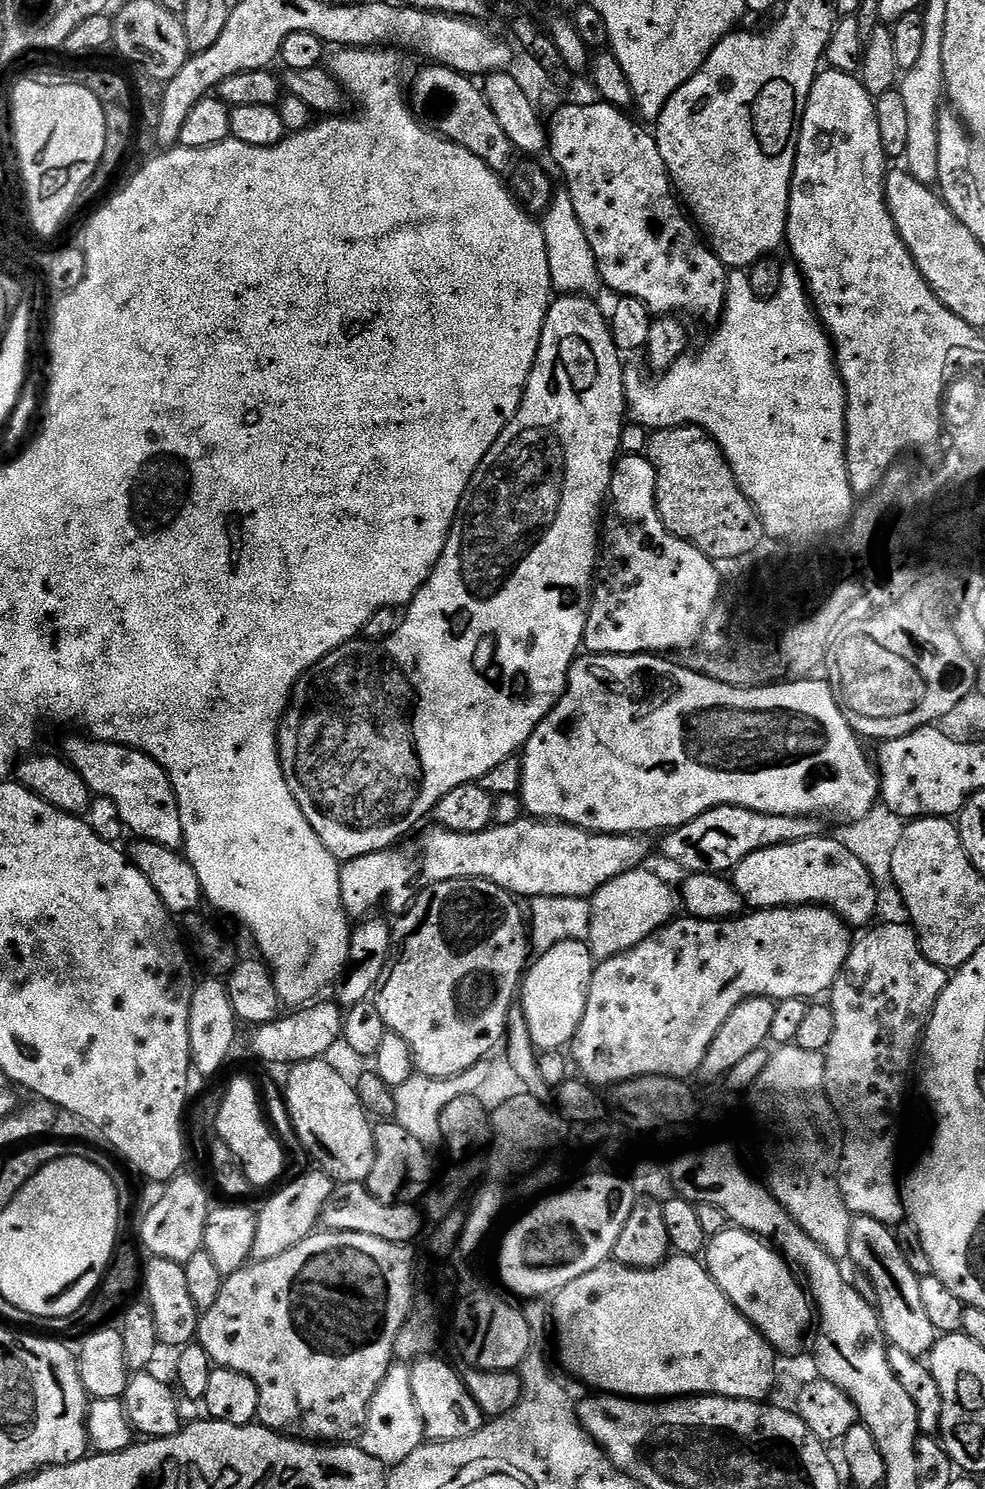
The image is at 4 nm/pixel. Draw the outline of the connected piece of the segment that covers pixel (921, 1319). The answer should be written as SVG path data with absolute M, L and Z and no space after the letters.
M855 1217L850 1226L847 1259L853 1260L860 1267L857 1269L870 1278L874 1294L878 1294L875 1307L880 1313L885 1341L905 1354L927 1357L936 1345L938 1333L930 1323L922 1303L920 1277L914 1274L914 1270L910 1270L910 1266L906 1266L906 1258L902 1258L902 1250L898 1250L895 1231L882 1222L874 1222L874 1218Z

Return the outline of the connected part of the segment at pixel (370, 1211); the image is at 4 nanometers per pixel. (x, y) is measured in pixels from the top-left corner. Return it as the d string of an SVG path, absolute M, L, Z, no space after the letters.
M337 1183L332 1189L330 1198L326 1198L326 1206L320 1214L320 1224L329 1232L353 1232L354 1234L370 1234L374 1238L382 1238L386 1242L394 1242L405 1246L411 1245L412 1239L420 1232L421 1209L412 1208L411 1203L383 1204L363 1183Z

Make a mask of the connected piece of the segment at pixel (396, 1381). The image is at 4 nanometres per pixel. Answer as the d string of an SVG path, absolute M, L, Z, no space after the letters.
M394 1362L388 1368L386 1378L375 1391L368 1404L364 1422L358 1434L358 1446L386 1468L393 1468L405 1461L425 1441L421 1416L414 1406L410 1390L411 1367L404 1362Z

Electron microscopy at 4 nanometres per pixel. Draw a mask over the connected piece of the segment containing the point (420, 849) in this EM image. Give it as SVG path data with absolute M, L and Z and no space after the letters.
M521 818L513 824L496 824L483 828L481 832L466 834L458 834L454 830L446 830L439 826L431 827L413 844L405 843L403 846L385 848L383 852L371 852L353 860L343 861L340 885L344 910L349 917L368 918L379 912L403 913L425 888L451 880L489 880L517 898L544 895L591 898L603 884L613 880L618 874L641 867L652 848L651 842L648 841L651 839L640 834L587 832L585 828L562 824L559 820Z

